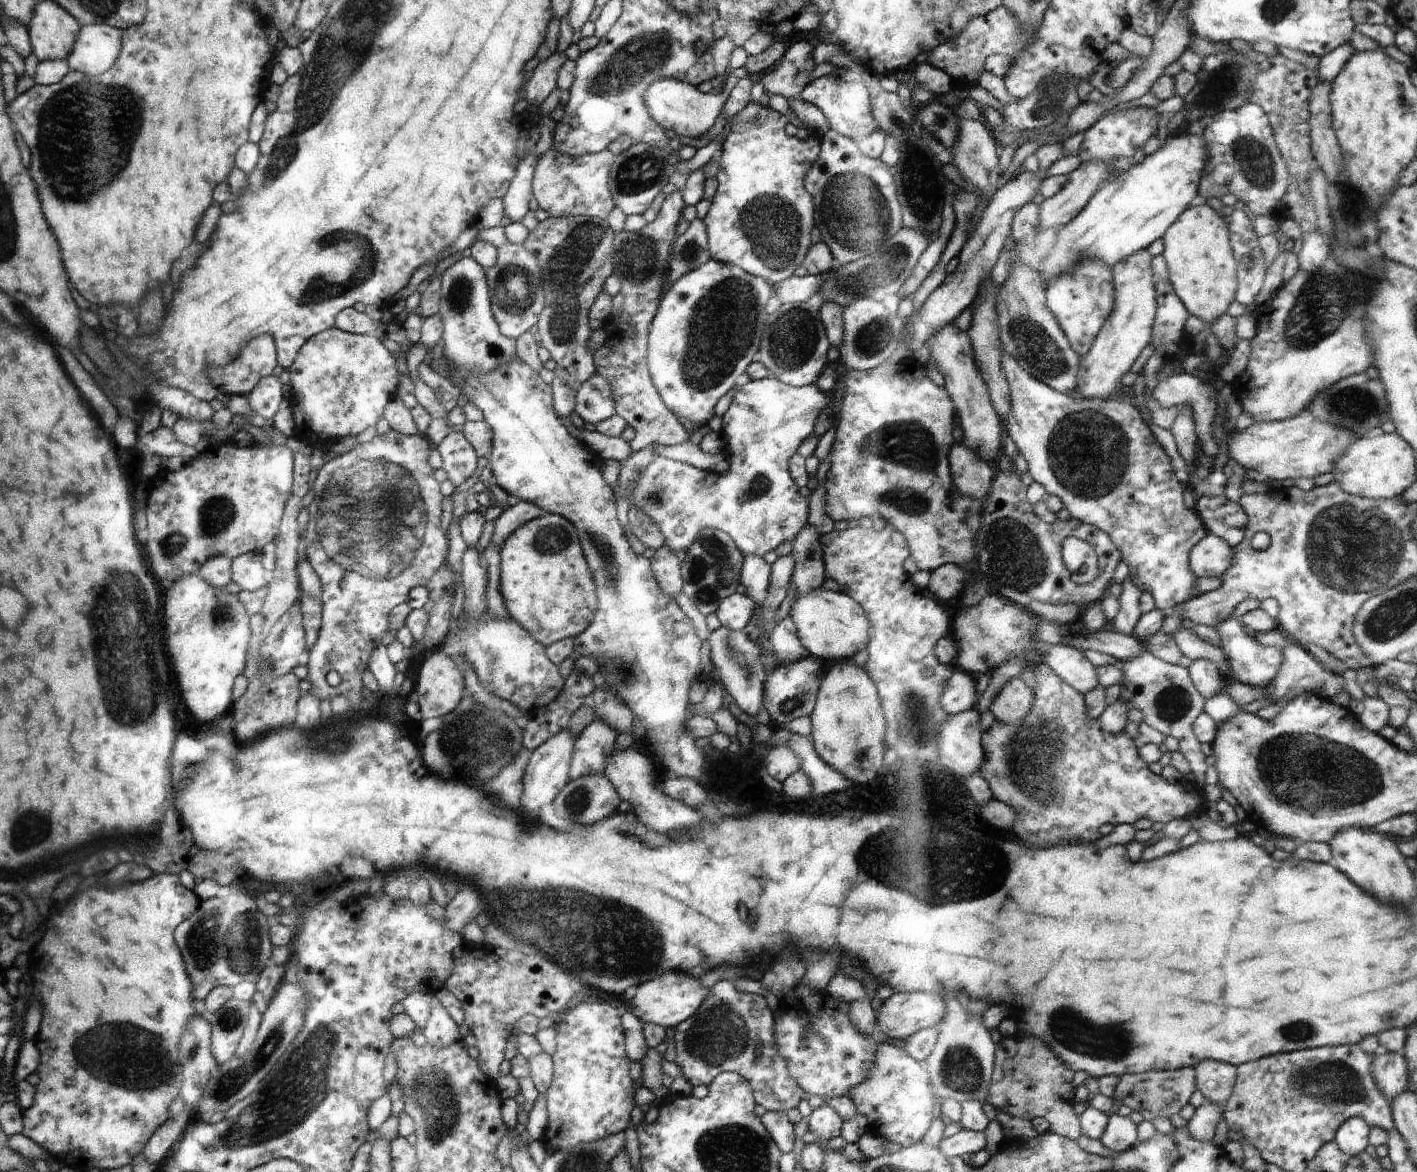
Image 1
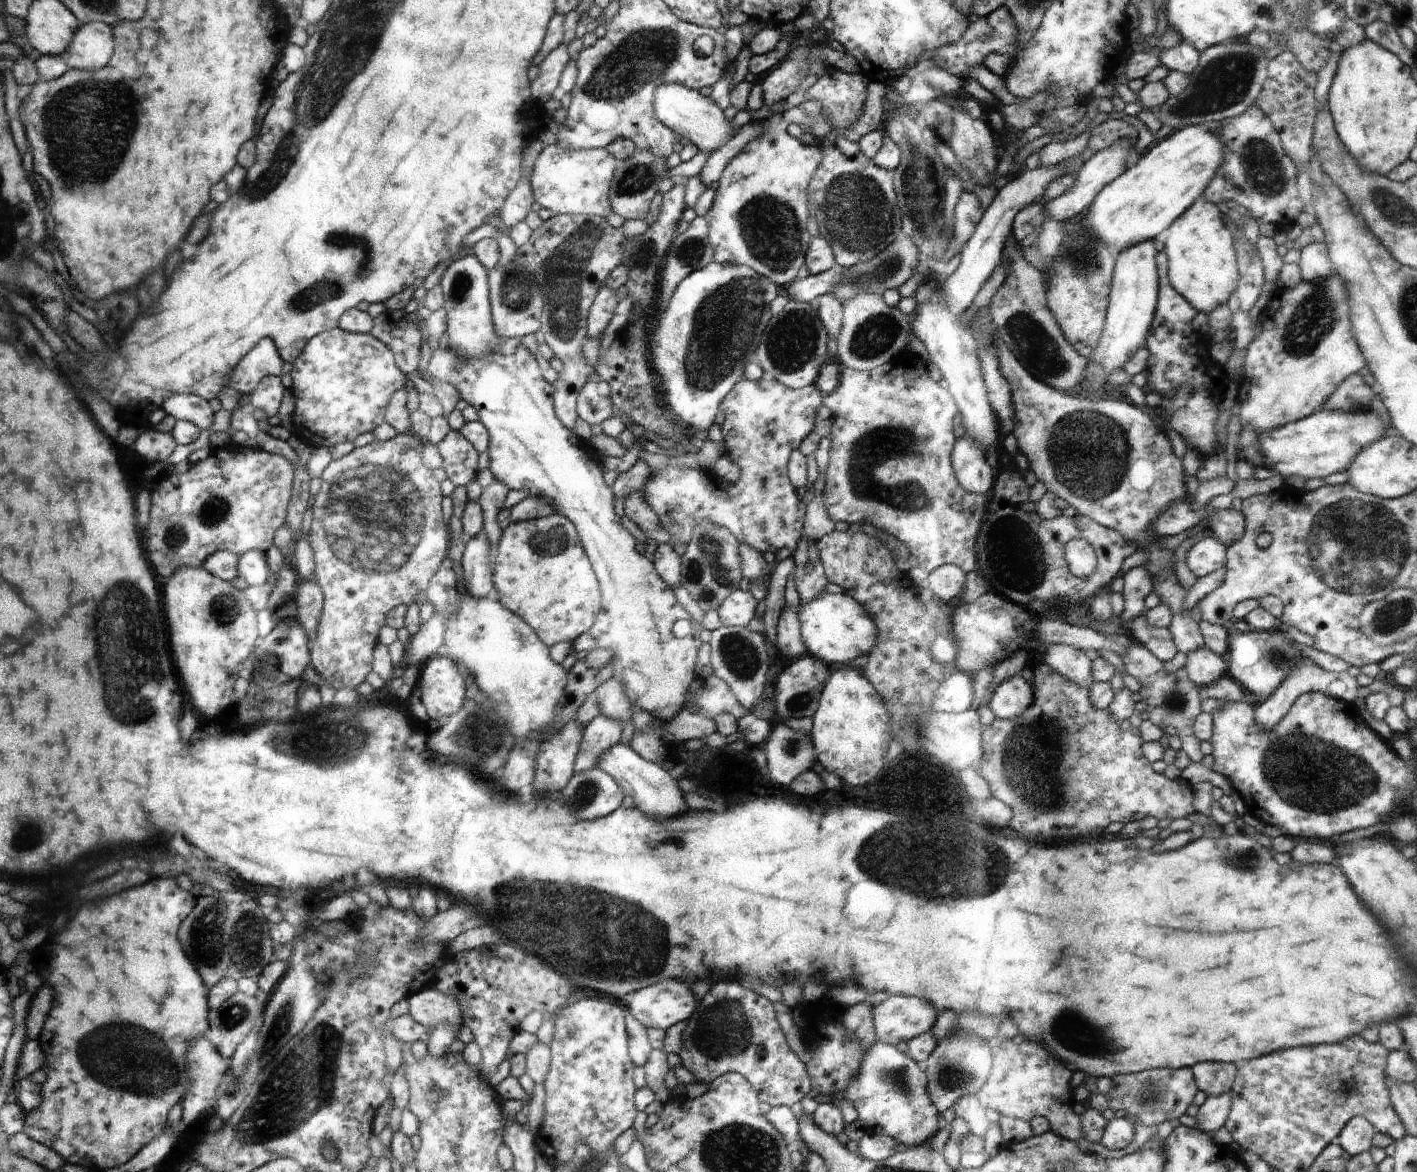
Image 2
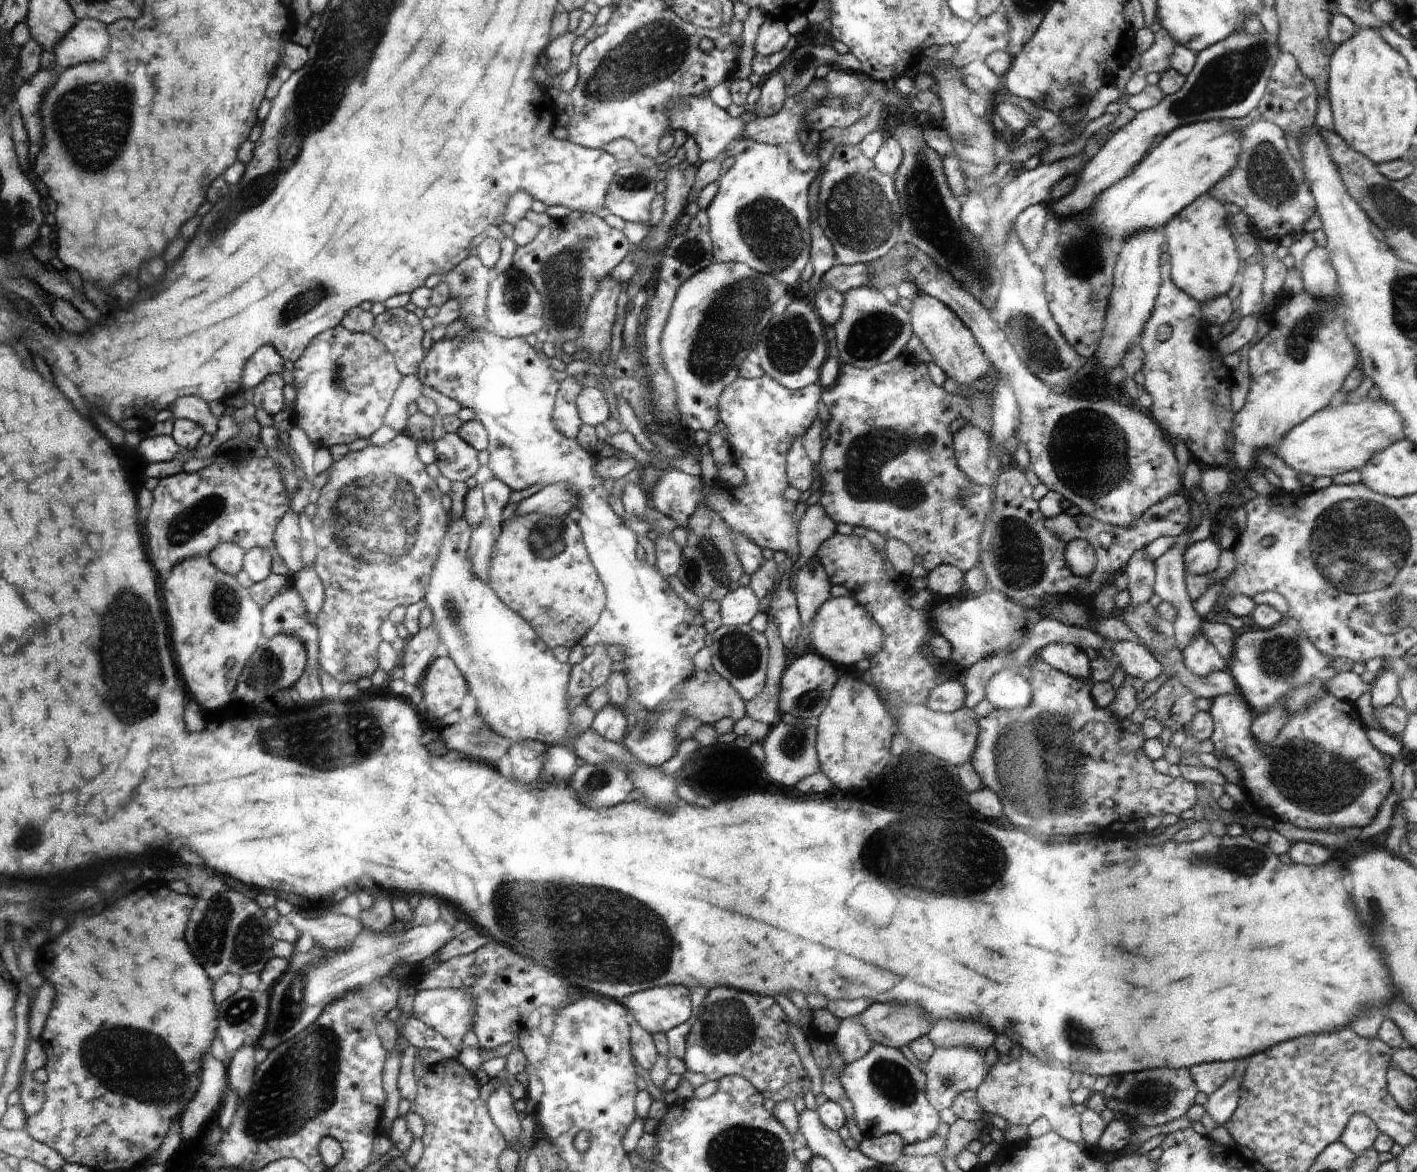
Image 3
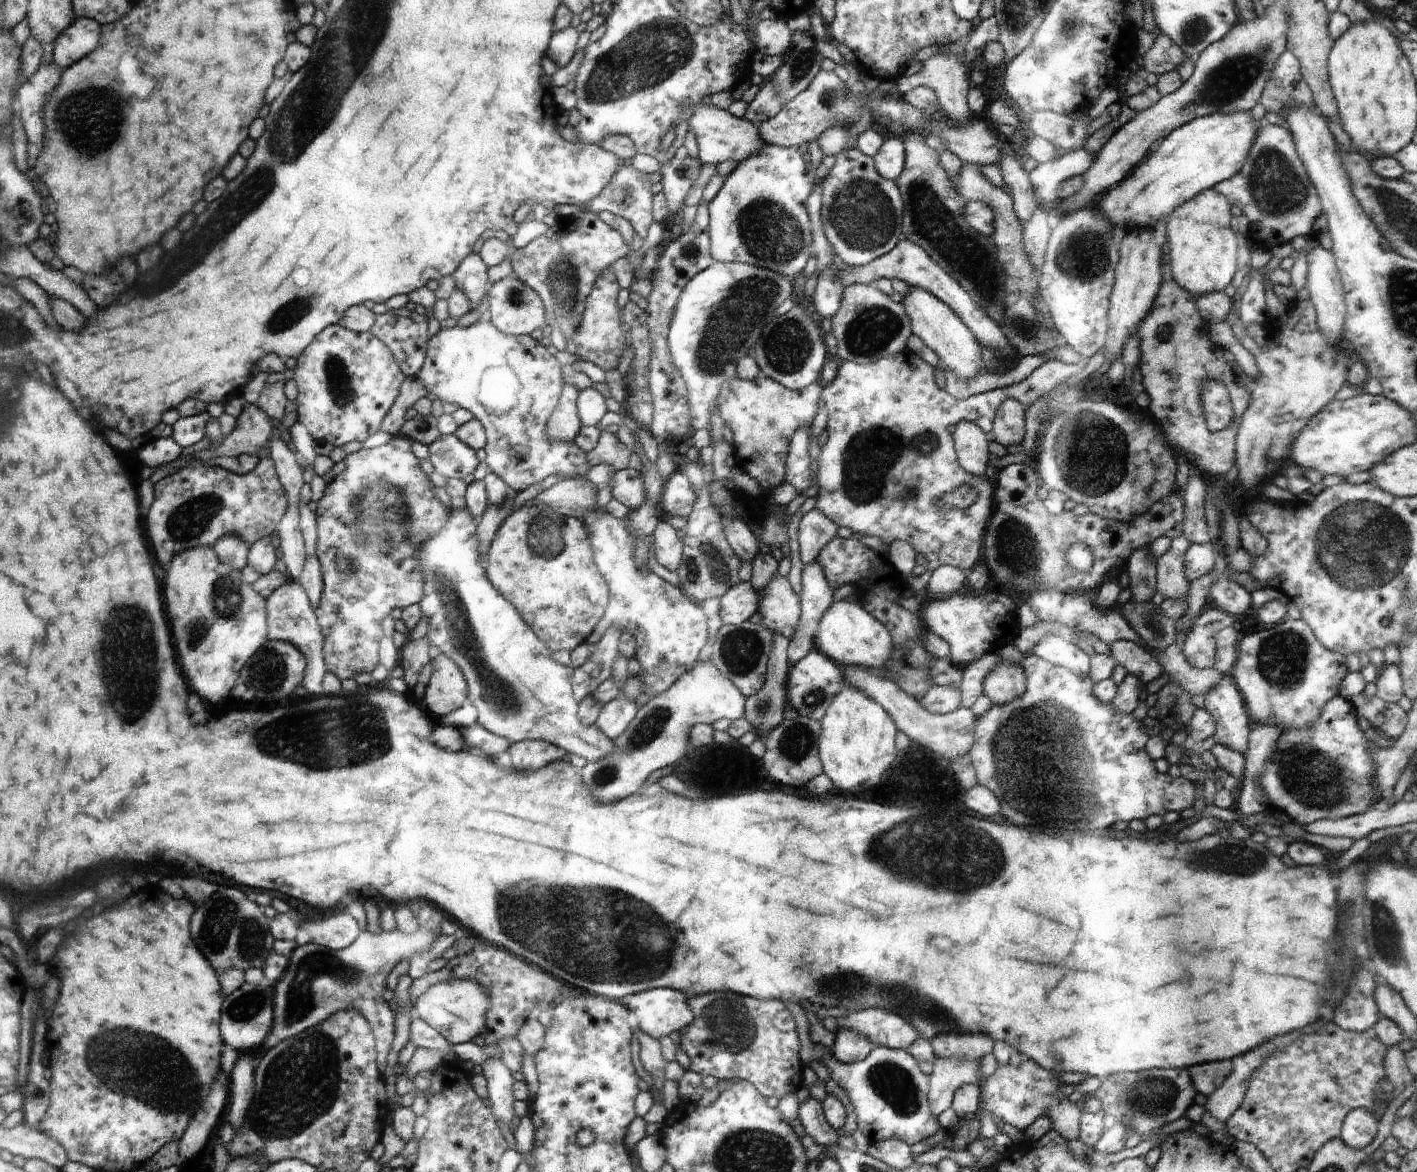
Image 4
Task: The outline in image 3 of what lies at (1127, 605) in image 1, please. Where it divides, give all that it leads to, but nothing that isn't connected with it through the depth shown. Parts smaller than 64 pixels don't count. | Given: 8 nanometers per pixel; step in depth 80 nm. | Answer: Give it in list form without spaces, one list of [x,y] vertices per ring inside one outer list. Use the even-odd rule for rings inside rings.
[[[1143,550],[1134,552],[1124,568],[1128,574],[1128,592],[1134,605],[1148,603],[1155,593],[1155,565],[1150,559],[1145,559]]]

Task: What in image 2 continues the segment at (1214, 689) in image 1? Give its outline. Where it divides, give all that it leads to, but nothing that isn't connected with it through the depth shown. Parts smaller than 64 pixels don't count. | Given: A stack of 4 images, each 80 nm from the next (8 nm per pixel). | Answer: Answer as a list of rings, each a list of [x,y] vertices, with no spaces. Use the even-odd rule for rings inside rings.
[[[1200,647],[1187,654],[1187,661],[1184,666],[1190,680],[1201,687],[1210,684],[1220,675],[1227,673],[1228,665],[1225,657],[1212,652],[1209,647]]]

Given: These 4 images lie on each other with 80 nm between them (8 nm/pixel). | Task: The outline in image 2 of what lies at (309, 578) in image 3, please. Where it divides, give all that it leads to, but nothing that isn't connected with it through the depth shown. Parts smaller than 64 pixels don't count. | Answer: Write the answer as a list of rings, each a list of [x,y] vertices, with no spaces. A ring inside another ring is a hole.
[[[312,581],[299,582],[294,602],[296,602],[296,618],[307,631],[310,640],[313,640],[323,611],[323,592],[320,585]]]

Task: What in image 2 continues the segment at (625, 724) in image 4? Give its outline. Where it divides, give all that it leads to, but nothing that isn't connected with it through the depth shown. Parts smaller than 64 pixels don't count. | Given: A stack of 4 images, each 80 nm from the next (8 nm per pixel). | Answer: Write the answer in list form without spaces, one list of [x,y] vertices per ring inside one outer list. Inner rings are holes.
[[[606,715],[593,718],[583,730],[575,760],[575,772],[598,766],[599,758],[612,746],[618,745],[625,723]]]

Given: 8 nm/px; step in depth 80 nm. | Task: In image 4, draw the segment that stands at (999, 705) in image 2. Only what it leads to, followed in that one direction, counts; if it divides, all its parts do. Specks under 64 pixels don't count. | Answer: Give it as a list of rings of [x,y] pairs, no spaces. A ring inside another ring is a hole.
[[[1000,661],[986,675],[983,693],[993,704],[1006,704],[1025,693],[1027,676],[1021,665]]]

